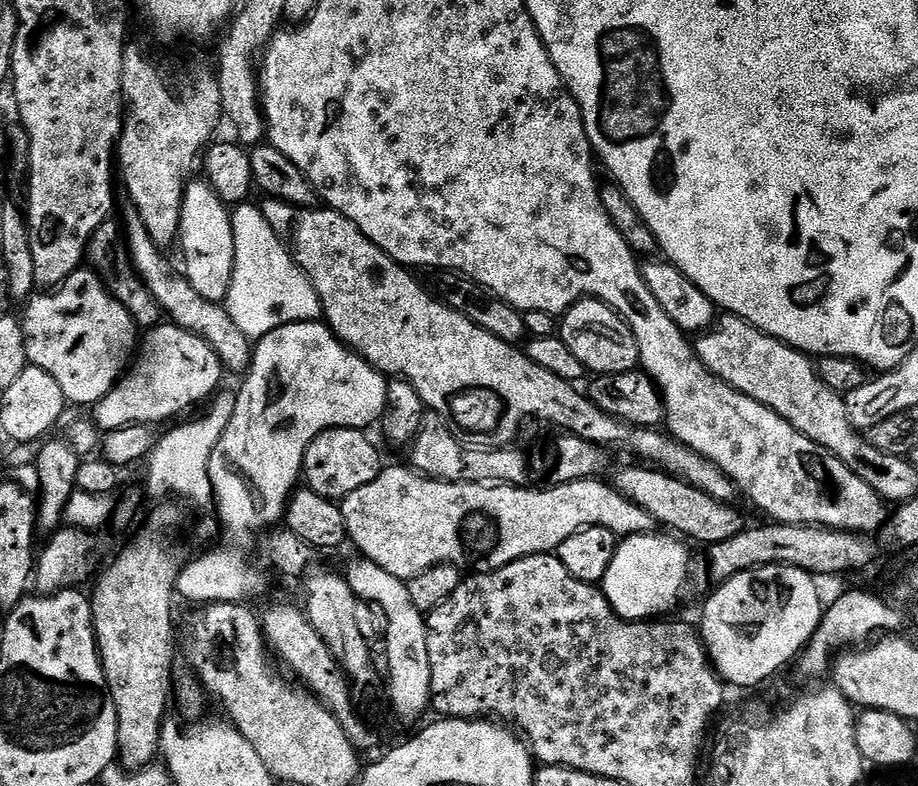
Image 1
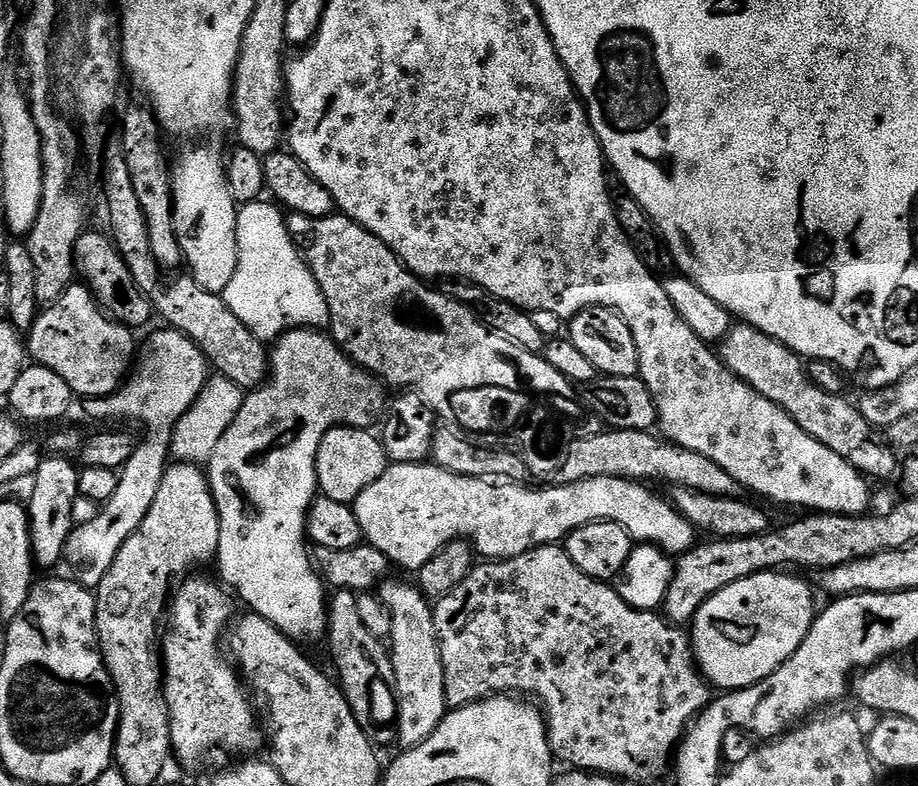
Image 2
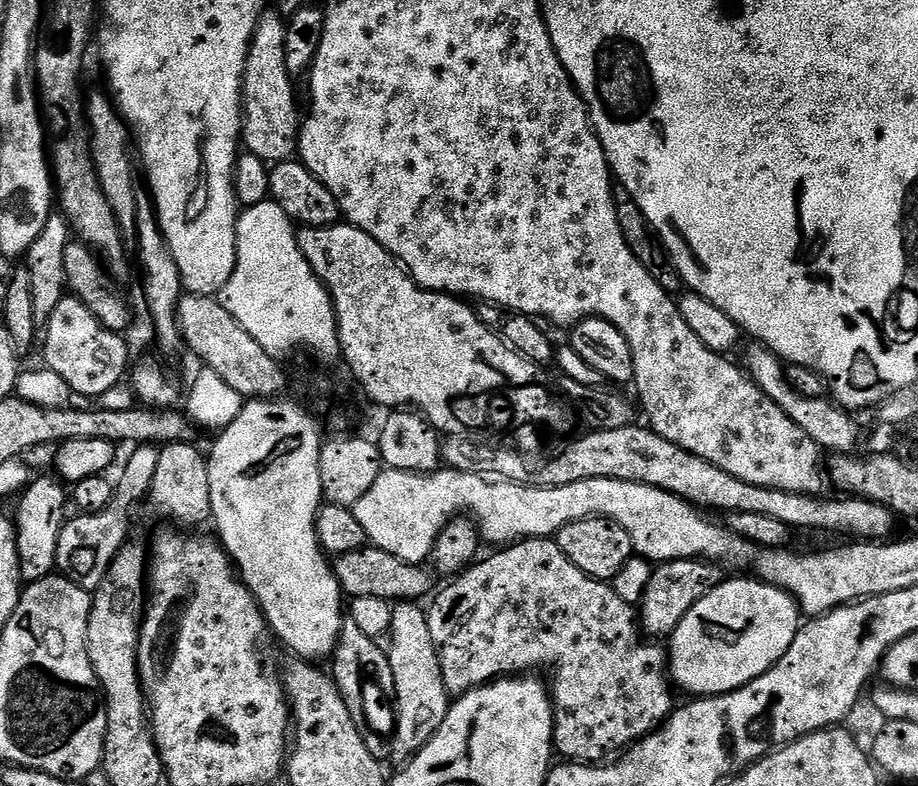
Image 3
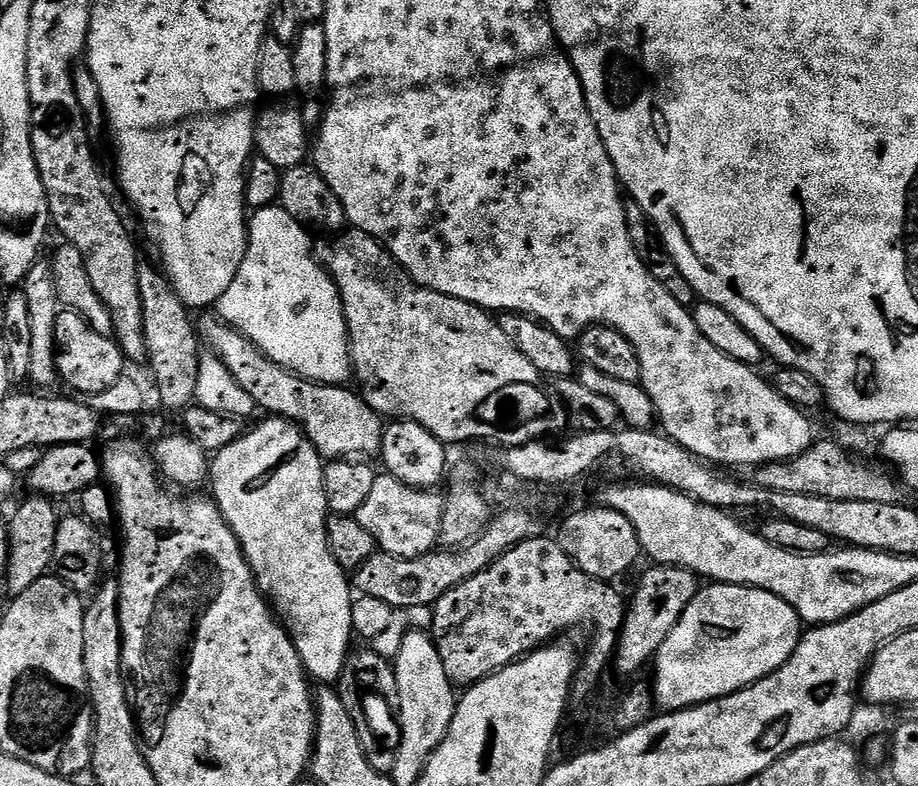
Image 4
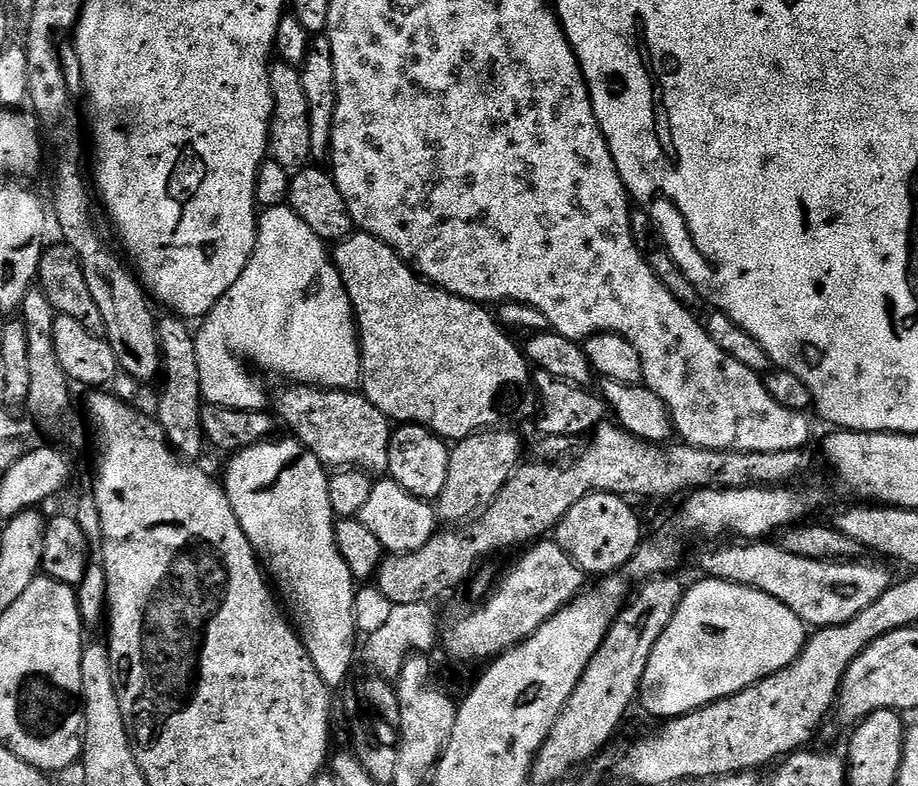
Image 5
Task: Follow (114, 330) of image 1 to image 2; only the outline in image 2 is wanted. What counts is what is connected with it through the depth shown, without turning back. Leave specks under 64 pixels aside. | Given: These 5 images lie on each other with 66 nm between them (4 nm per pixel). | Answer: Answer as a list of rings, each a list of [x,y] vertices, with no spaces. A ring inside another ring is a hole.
[[[73,282],[58,298],[58,302],[47,305],[37,315],[32,328],[26,334],[28,355],[37,365],[48,367],[66,382],[70,390],[80,398],[110,396],[121,387],[122,381],[128,376],[134,363],[137,341],[132,341],[133,329],[127,328],[117,320],[111,320],[96,305],[92,291],[79,282]]]

